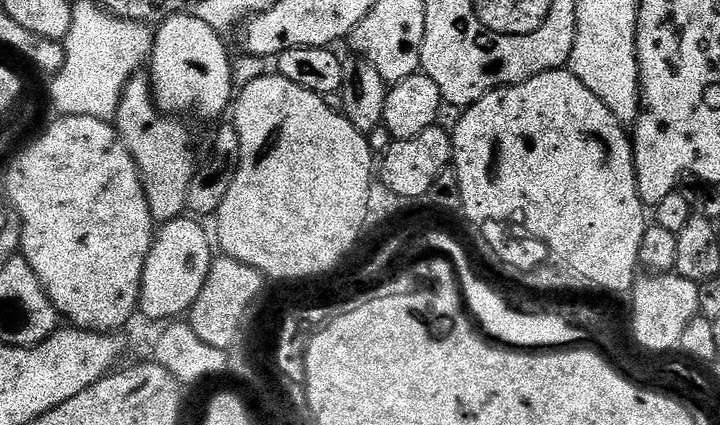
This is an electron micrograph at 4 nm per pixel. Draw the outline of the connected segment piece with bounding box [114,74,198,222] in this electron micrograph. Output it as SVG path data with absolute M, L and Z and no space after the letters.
M135 74L128 79L118 102L114 127L140 170L144 197L153 221L178 220L188 207L190 182L198 161L192 157L192 140L187 130L176 121L179 119L175 115L165 114L157 108L152 99L151 79L142 75Z

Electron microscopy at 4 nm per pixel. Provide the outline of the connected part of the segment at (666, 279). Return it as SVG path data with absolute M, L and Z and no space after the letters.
M652 274L648 281L634 290L636 310L636 334L654 354L668 354L668 351L679 349L680 339L700 310L700 284L677 274Z

